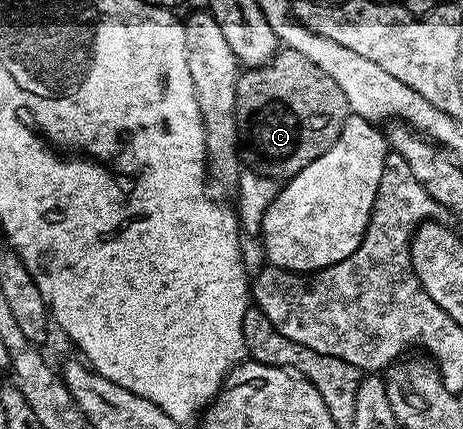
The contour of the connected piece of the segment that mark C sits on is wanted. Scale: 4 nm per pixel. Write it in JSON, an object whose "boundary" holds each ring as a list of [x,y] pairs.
{"boundary":[[[283,47],[278,55],[264,66],[246,68],[239,75],[236,82],[236,122],[238,123],[238,134],[241,143],[244,145],[245,151],[246,148],[250,151],[250,156],[254,159],[254,164],[252,164],[253,171],[261,173],[263,176],[273,177],[278,182],[289,180],[300,170],[304,170],[304,166],[308,166],[308,162],[316,162],[316,158],[320,158],[320,154],[324,154],[324,150],[331,148],[341,132],[342,124],[349,118],[350,114],[351,110],[348,106],[348,98],[344,96],[344,90],[340,90],[340,86],[328,74],[324,74],[324,70],[320,70],[320,66],[316,66],[308,58],[304,58],[304,54],[296,54],[296,50],[288,47]]]}

